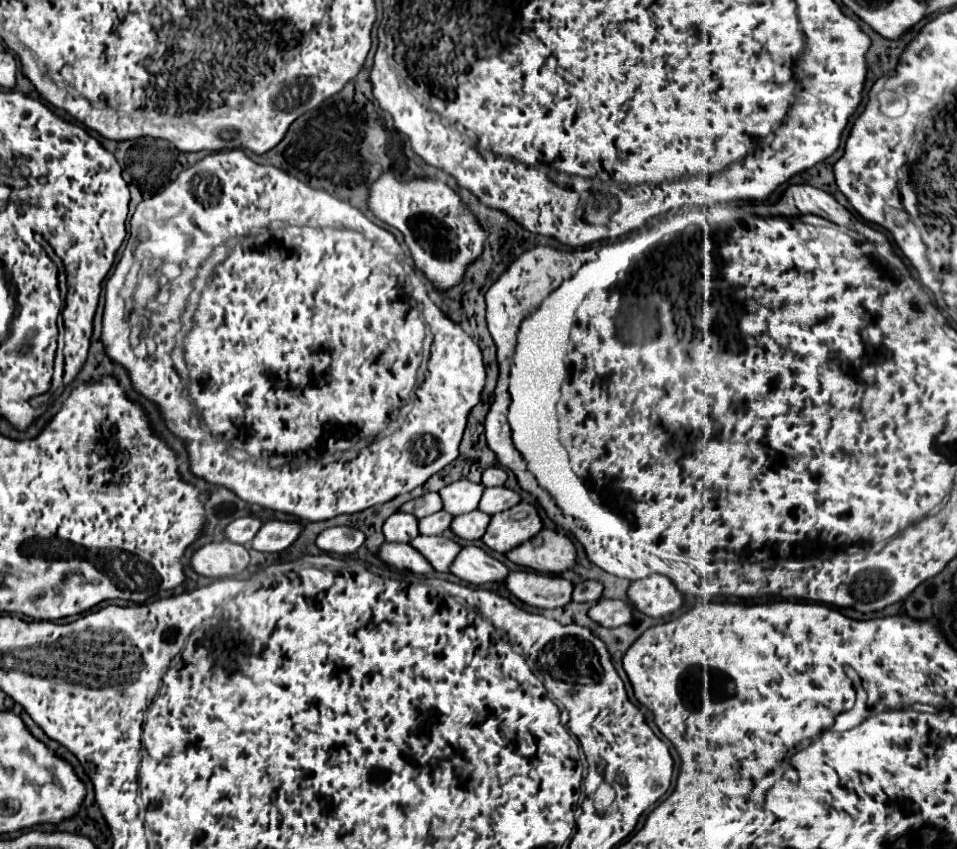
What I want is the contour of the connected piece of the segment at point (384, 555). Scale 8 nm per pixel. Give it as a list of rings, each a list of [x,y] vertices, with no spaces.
[[[384,542],[378,548],[378,560],[398,568],[398,570],[410,570],[414,574],[432,574],[432,566],[424,560],[424,556],[420,552],[416,552],[410,544],[390,544]]]

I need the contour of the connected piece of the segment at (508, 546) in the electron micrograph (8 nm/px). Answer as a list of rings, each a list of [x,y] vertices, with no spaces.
[[[516,504],[500,514],[490,518],[488,530],[482,536],[482,542],[494,552],[510,552],[522,542],[530,540],[542,530],[540,516],[532,504]]]

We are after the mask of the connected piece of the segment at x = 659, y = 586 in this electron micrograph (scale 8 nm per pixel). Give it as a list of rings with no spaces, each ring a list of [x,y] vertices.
[[[660,574],[634,580],[628,588],[628,596],[638,612],[652,618],[668,616],[682,606],[682,594],[666,576]]]

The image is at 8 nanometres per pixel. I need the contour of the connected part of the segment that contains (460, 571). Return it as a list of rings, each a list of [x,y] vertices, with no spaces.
[[[470,544],[460,550],[456,556],[456,562],[452,562],[450,572],[458,576],[460,580],[480,586],[486,582],[500,582],[508,576],[508,568],[494,560],[490,554],[486,554],[482,548]]]

